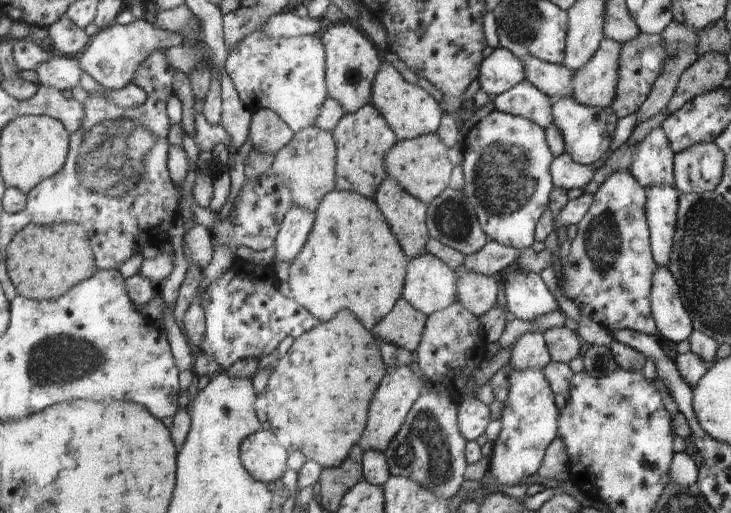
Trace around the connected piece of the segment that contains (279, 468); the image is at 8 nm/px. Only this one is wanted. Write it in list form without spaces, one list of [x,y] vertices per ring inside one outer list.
[[[260,430],[243,440],[242,461],[256,480],[269,486],[286,472],[286,450],[270,430]]]

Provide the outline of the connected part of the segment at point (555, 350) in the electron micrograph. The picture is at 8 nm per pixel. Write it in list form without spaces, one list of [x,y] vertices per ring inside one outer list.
[[[567,326],[548,329],[542,335],[554,362],[568,364],[572,358],[578,356],[580,340],[576,332],[572,332]]]

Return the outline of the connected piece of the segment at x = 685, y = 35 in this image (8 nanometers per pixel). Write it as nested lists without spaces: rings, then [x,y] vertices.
[[[675,21],[661,32],[660,36],[663,36],[667,45],[667,58],[646,102],[638,110],[639,122],[646,122],[654,114],[667,108],[683,72],[699,58],[696,48],[698,34],[688,24],[678,24]]]

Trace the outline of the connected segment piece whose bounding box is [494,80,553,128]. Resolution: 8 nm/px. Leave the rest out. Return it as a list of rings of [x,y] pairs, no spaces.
[[[527,80],[494,97],[494,106],[500,112],[536,121],[540,128],[548,128],[553,121],[552,98]]]

